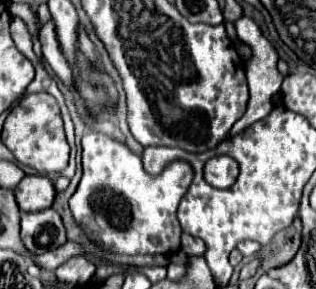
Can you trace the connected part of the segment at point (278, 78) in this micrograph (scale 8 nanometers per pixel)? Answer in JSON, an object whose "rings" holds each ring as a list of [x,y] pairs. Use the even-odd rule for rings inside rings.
{"rings":[[[240,17],[238,21],[234,21],[234,27],[236,27],[238,39],[244,41],[244,43],[248,43],[248,45],[252,47],[252,59],[244,64],[245,75],[248,77],[248,87],[250,87],[250,105],[248,105],[248,109],[246,109],[246,115],[232,127],[232,131],[230,131],[232,135],[244,131],[246,127],[250,127],[252,123],[260,121],[262,117],[266,117],[266,115],[274,109],[274,105],[272,105],[270,99],[272,99],[274,93],[280,91],[280,85],[282,85],[282,81],[284,81],[284,77],[282,77],[282,75],[278,73],[278,69],[276,69],[278,55],[276,55],[274,47],[262,37],[258,25],[256,25],[252,19],[248,19],[248,17]]]}

